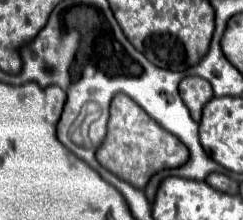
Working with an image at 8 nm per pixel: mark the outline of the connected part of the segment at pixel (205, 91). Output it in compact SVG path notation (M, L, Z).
M187 76L179 84L179 92L181 92L181 98L191 112L191 118L195 122L199 122L203 106L213 98L211 84L199 76Z

